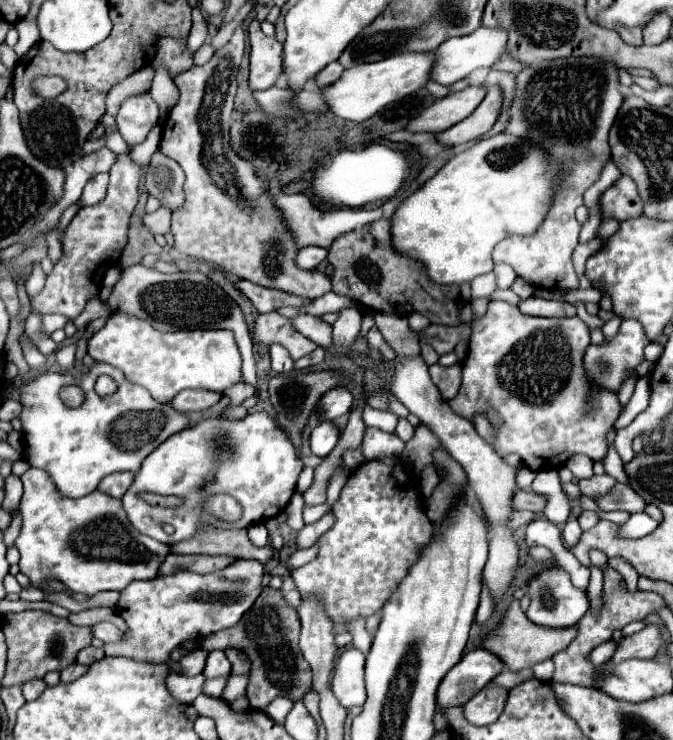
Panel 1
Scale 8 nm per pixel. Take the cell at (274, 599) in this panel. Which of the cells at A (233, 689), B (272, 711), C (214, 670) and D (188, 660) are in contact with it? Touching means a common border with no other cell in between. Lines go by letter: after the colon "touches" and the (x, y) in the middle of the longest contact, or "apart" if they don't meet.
A: touches (247, 683)
B: touches (280, 696)
C: touches (216, 649)
D: touches (203, 647)

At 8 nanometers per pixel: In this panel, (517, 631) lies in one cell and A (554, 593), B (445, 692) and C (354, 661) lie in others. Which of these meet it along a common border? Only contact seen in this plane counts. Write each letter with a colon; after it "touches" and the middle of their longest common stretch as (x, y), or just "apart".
A: touches (545, 625)
B: touches (494, 654)
C: apart

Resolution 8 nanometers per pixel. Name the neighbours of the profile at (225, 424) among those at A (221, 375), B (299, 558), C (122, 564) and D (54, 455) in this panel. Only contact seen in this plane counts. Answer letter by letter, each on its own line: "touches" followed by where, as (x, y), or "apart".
A: apart
B: apart
C: touches (138, 530)
D: touches (160, 444)

